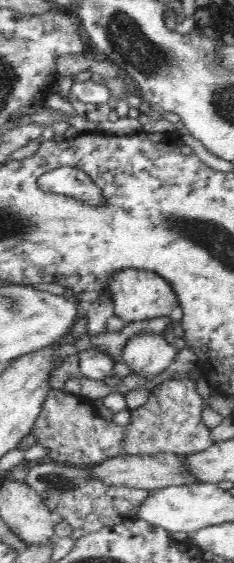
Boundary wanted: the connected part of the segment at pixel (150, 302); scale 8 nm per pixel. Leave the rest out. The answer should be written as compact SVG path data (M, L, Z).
M125 268L125 270L115 272L111 276L111 280L107 282L107 288L105 289L105 292L110 291L110 298L114 300L114 315L117 315L126 323L157 317L169 317L172 311L180 306L173 287L163 277L151 271Z

